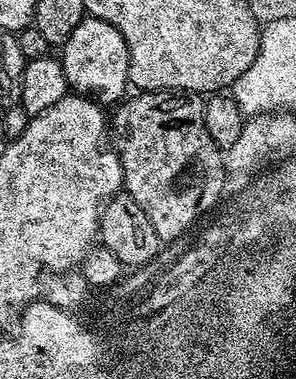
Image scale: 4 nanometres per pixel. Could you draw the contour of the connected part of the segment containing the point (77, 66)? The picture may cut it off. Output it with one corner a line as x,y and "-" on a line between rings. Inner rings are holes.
86,18
79,22
71,38
67,38
60,49
59,59
70,89
76,95
86,96
99,105
116,105
126,95
125,88
130,87
127,42
123,42
123,34
119,34
115,26
102,20

